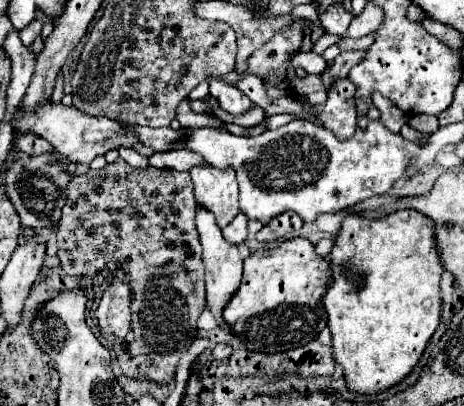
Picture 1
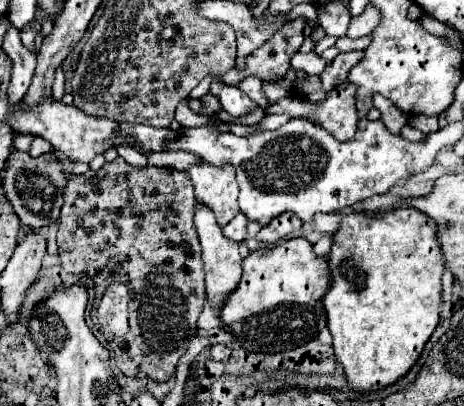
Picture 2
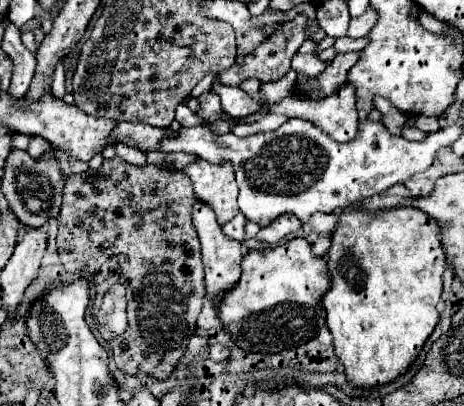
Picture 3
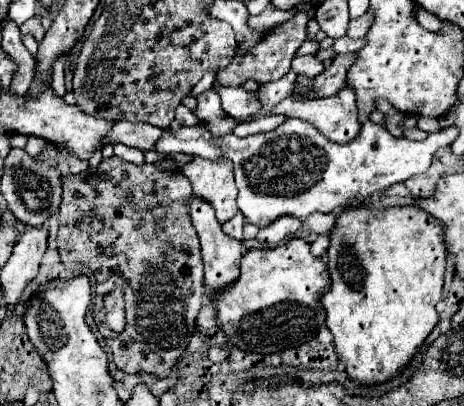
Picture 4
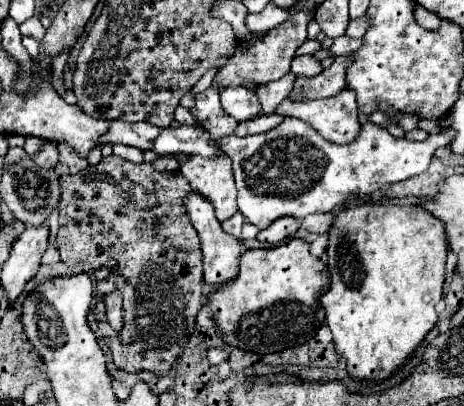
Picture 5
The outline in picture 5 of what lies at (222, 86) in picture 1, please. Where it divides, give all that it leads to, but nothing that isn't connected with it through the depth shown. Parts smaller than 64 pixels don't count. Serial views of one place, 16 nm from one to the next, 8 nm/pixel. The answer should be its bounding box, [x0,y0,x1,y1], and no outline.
[220,86,262,122]

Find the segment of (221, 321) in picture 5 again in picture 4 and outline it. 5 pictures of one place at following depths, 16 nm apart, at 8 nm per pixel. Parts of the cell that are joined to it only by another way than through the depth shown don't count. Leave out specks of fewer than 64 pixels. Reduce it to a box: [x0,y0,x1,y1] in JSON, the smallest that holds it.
[210,238,330,354]

